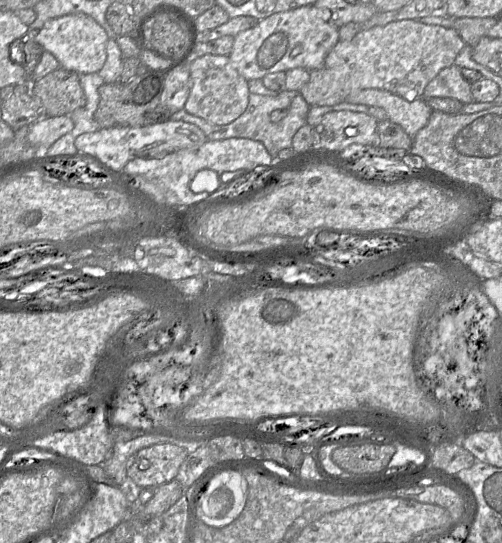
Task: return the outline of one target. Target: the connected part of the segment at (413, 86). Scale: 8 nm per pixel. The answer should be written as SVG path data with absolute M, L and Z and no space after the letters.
M405 19L384 26L362 29L349 41L340 41L327 55L322 69L310 71L310 79L299 90L309 106L333 106L345 102L351 91L375 88L387 90L412 102L423 98L427 84L444 68L454 64L465 43L454 28L428 25L418 20Z

